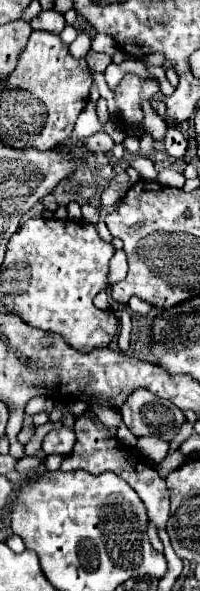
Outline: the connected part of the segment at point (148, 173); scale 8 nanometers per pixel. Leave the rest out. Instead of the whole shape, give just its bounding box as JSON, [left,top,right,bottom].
[123,151,158,182]

